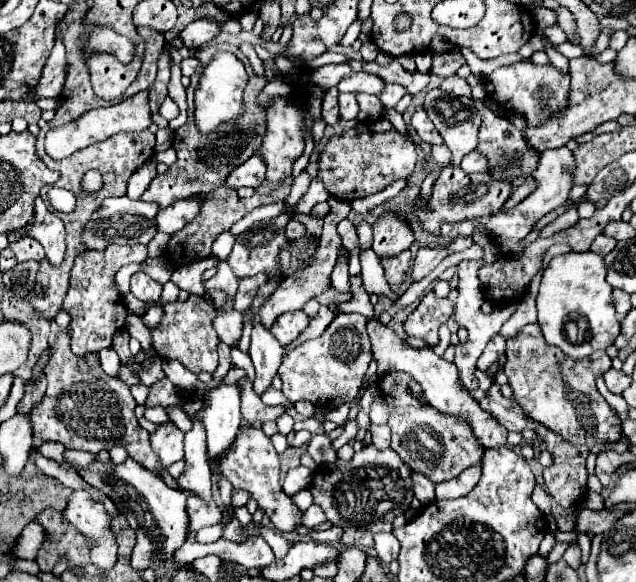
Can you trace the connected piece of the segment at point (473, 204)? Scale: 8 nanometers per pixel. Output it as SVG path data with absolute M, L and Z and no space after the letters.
M443 167L443 171L439 173L435 185L433 185L433 195L429 199L429 203L423 203L421 199L417 201L415 209L417 209L417 217L421 221L421 225L431 231L431 233L439 233L441 223L459 223L465 219L481 219L481 217L491 217L493 213L497 213L505 201L509 199L513 191L513 185L507 181L497 181L493 179L489 173L465 173L461 167Z

